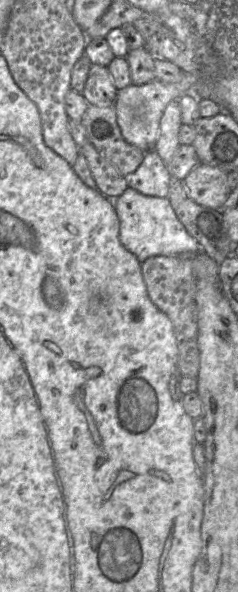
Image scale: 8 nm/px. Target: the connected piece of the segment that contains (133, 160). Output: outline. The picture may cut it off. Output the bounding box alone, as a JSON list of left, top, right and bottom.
[81,105,146,175]

